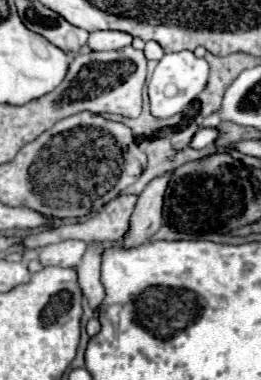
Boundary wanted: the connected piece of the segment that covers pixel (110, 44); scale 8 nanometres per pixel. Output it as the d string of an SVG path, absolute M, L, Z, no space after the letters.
M105 30L105 32L91 32L89 36L89 48L91 50L119 50L131 44L131 36L125 32L113 32L113 30Z

